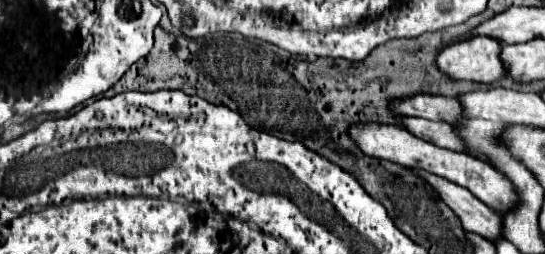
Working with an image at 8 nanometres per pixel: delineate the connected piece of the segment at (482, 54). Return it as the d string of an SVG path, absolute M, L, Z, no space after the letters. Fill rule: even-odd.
M474 37L440 51L436 65L452 81L492 83L504 77L504 67L498 59L500 49L502 45L496 39Z

